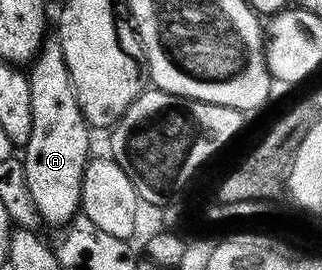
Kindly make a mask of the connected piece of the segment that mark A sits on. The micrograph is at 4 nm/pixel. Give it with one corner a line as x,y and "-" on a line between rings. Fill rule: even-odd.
57,40
42,43
34,61
29,63
28,77
32,92
32,136
28,136
28,144
24,148
26,156
21,159
24,176
39,219
62,228
79,213
82,204
82,177
92,157
92,127
80,112
68,64
64,64

